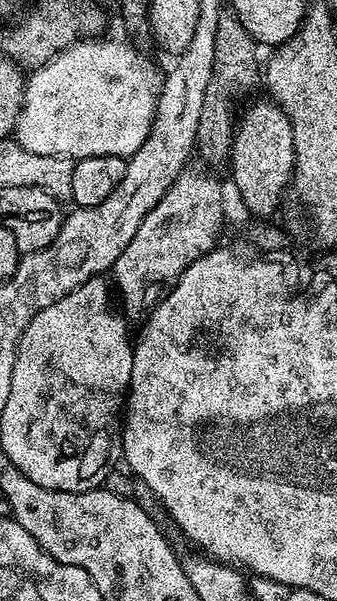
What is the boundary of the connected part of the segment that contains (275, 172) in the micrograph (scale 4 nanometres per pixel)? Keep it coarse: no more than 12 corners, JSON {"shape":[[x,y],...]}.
{"shape":[[277,102],[241,111],[228,159],[258,220],[294,176],[290,117]]}

